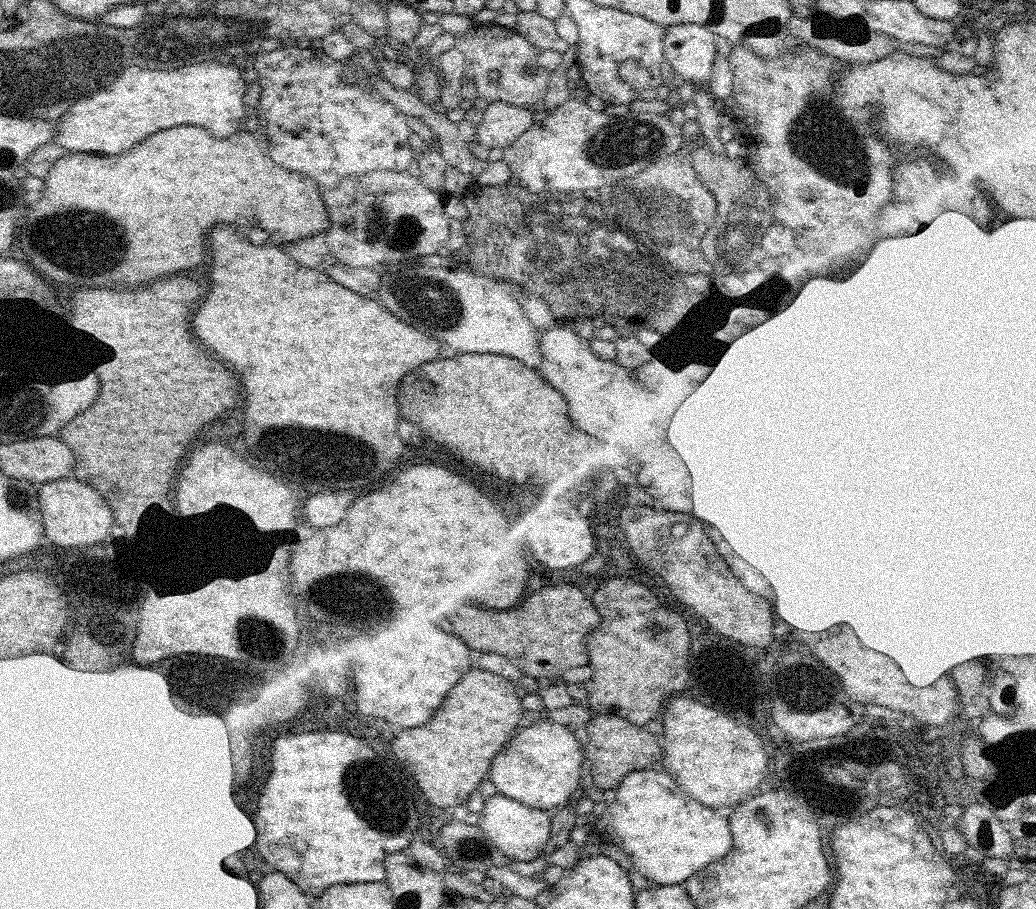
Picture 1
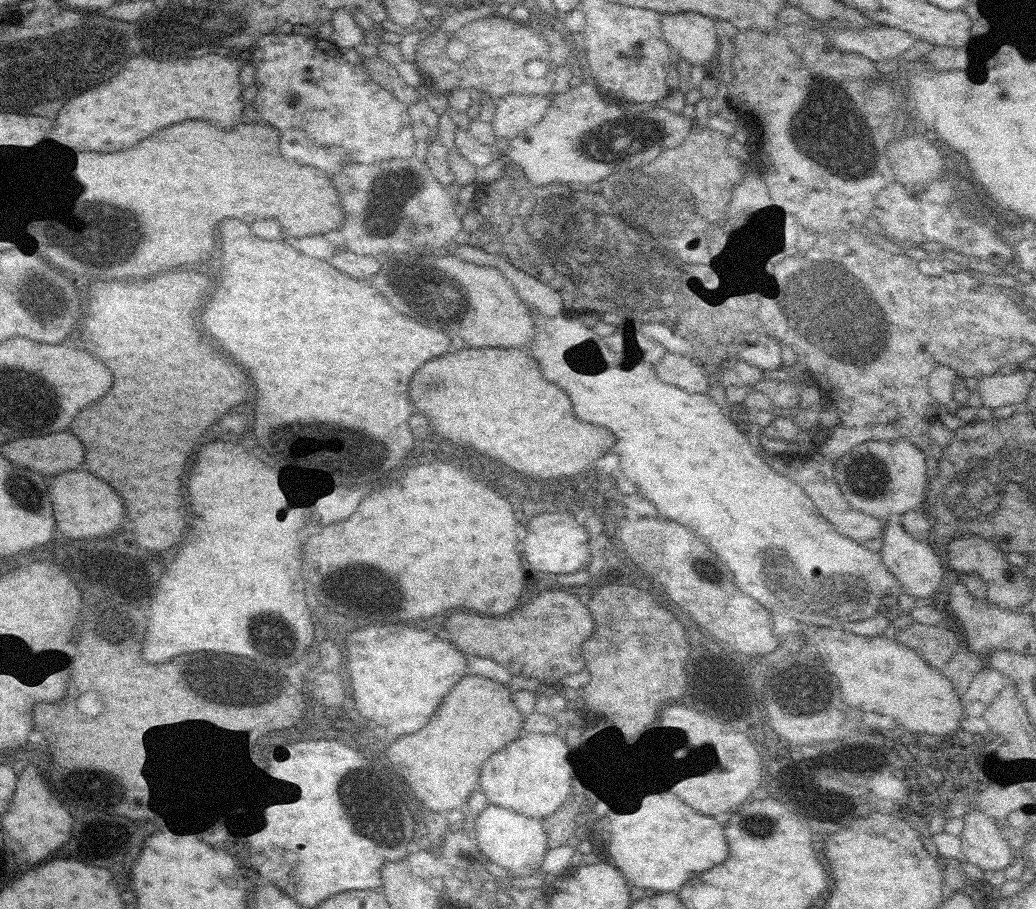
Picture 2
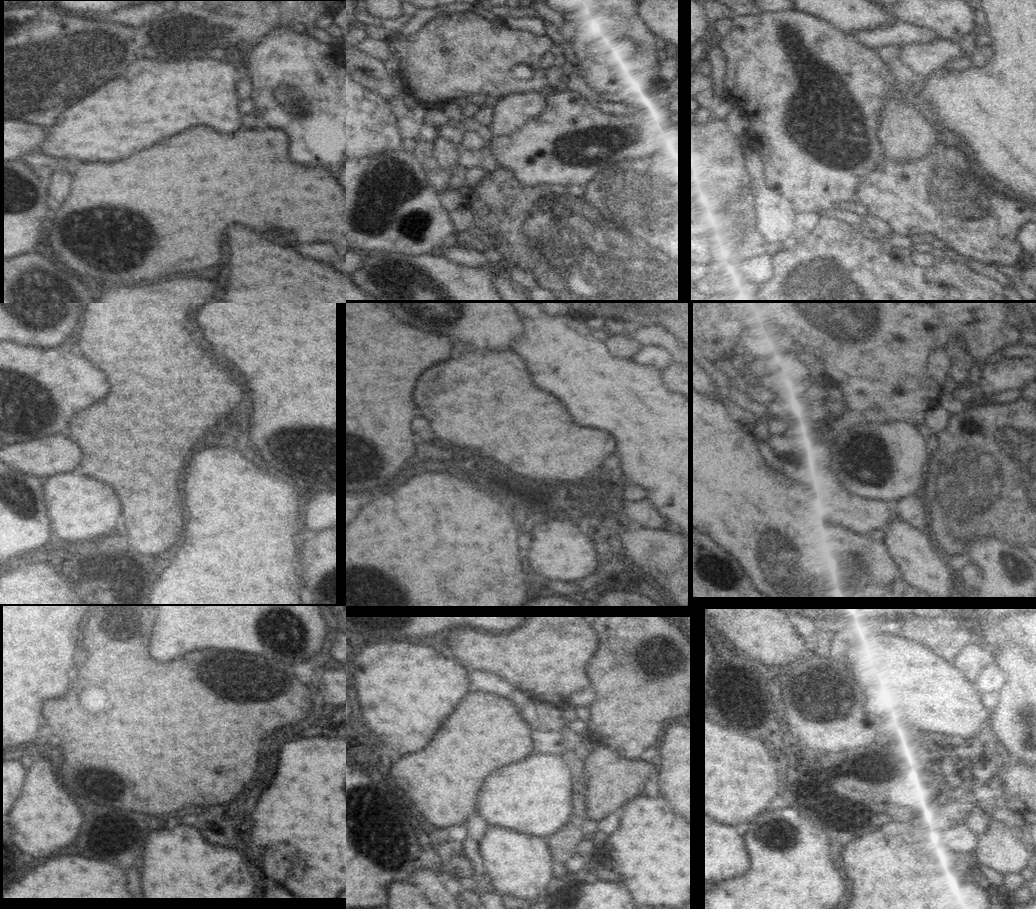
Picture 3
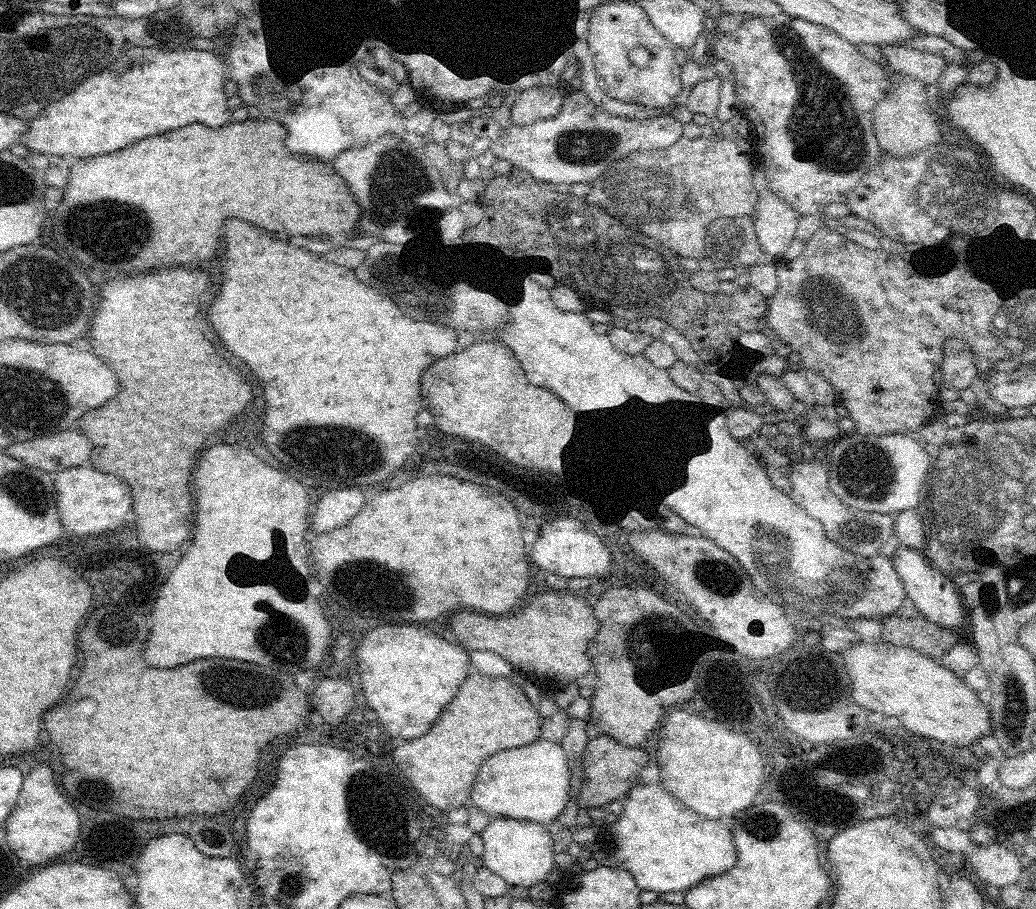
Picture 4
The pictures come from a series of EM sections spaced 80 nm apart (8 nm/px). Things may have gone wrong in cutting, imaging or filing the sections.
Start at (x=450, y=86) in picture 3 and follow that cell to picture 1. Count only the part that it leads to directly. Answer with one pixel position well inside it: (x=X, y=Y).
(x=522, y=82)

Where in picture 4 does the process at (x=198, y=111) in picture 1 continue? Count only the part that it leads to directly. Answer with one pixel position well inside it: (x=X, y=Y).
(x=154, y=91)

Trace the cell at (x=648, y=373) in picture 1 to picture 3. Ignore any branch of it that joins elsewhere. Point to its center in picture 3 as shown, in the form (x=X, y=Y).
(x=677, y=377)

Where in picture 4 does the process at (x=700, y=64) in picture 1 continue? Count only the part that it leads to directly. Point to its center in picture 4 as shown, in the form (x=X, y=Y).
(x=680, y=21)

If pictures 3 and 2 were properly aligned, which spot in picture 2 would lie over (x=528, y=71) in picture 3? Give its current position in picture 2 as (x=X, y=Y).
(x=538, y=69)

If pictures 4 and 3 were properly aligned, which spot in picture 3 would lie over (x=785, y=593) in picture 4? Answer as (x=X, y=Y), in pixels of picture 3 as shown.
(x=789, y=589)

